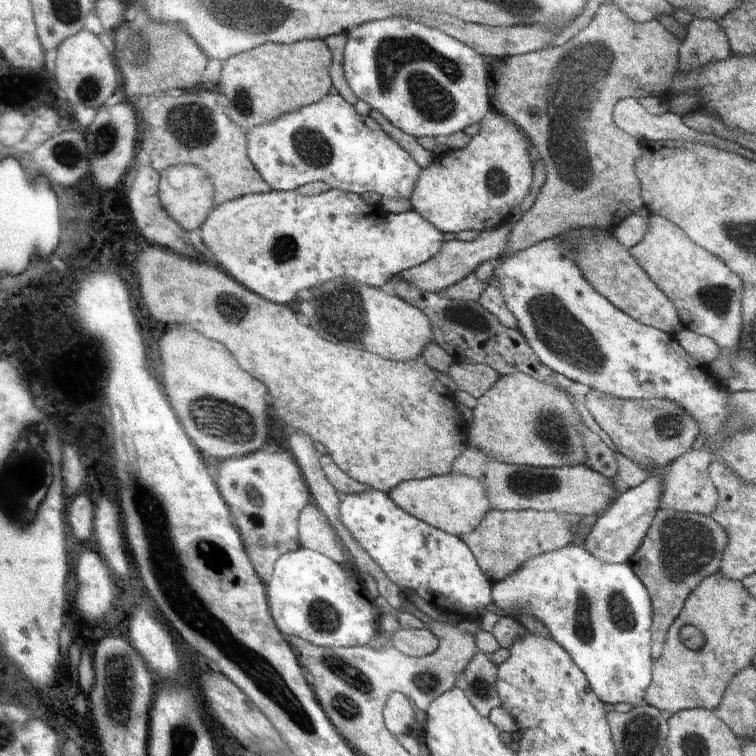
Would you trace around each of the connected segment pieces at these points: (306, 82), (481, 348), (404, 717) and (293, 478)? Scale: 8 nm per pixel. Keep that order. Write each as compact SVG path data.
M319 39L290 44L266 42L254 50L226 59L222 68L222 92L232 102L226 112L244 134L256 125L322 100L333 82L329 73L333 56Z
M400 280L388 284L388 290L408 304L419 308L431 320L434 342L440 345L456 363L478 363L493 368L501 375L510 376L516 371L527 374L537 381L548 382L553 370L540 362L524 335L516 329L505 327L478 301L461 301L441 293L418 291L409 282Z
M392 693L383 710L383 717L386 728L397 738L400 734L407 734L410 724L414 722L415 710L407 696Z
M283 443L278 444L268 444L260 452L224 460L218 468L218 474L214 476L220 494L230 508L235 525L242 536L248 558L256 574L266 583L272 576L276 560L284 553L296 551L302 547L299 541L299 514L306 505L312 504L311 492L296 459L290 450L286 450Z

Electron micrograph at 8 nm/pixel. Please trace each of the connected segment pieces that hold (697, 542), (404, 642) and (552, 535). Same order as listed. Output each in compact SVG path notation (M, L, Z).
M658 509L639 549L630 557L632 572L642 581L651 598L651 660L662 654L668 629L678 618L685 600L707 576L721 568L721 558L729 536L710 515L676 509Z
M384 628L387 635L390 634L390 643L399 648L404 654L421 657L435 653L439 647L439 640L428 628L425 629L400 629L391 631Z
M494 509L487 512L481 523L469 535L459 537L469 546L484 576L492 583L497 583L520 568L525 560L570 544L579 517L531 513L529 509L517 512L500 512Z

